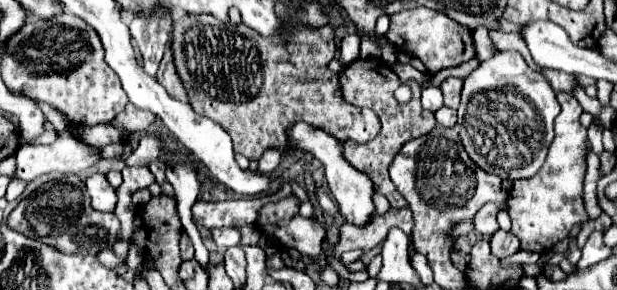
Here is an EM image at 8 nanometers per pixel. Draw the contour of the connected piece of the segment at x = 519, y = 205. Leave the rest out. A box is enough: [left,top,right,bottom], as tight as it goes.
[507,93,587,253]

